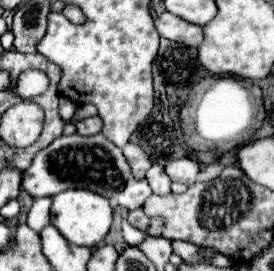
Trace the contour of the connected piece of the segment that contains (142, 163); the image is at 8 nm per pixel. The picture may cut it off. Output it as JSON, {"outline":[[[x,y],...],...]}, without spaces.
{"outline":[[[127,143],[127,145],[123,147],[123,153],[125,153],[129,165],[133,167],[133,175],[135,175],[135,177],[145,177],[147,169],[153,165],[151,155],[149,155],[147,151],[143,151],[143,149],[141,149],[139,145],[135,145],[135,143]]]}

